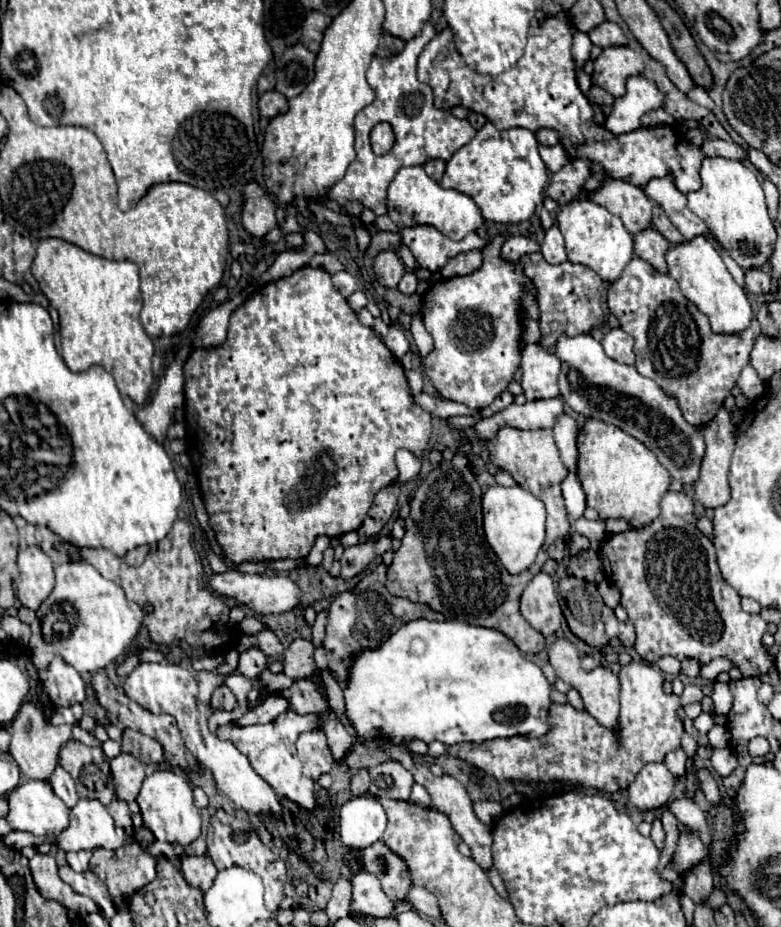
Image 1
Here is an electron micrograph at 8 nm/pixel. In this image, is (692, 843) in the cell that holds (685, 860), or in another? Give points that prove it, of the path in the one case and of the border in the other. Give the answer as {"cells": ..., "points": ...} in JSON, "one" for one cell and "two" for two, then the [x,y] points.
{"cells":"one","points":[[694,853]]}

